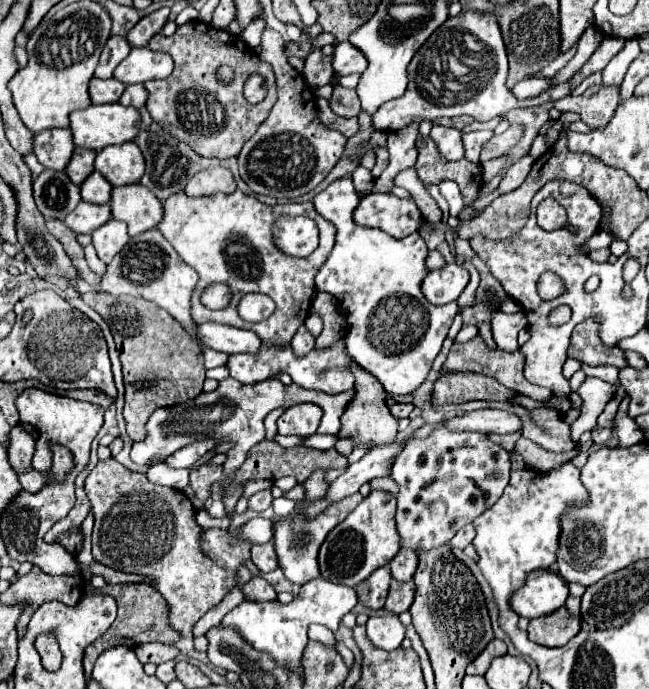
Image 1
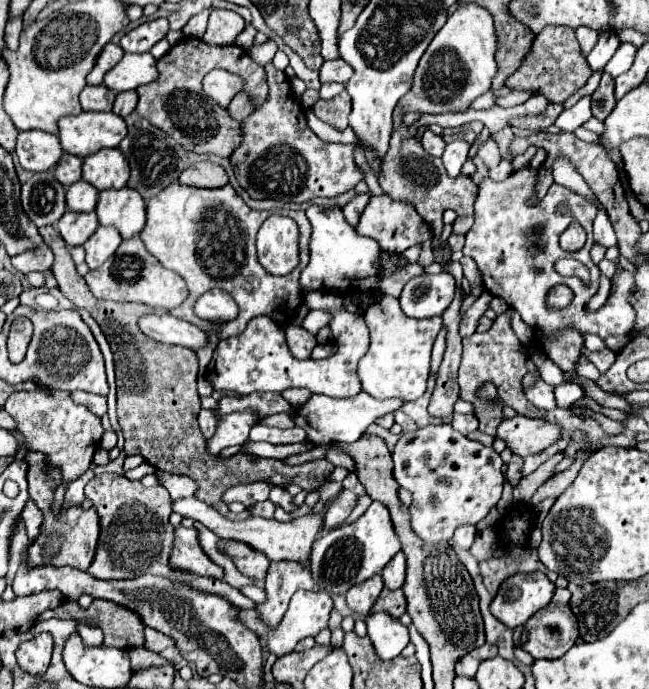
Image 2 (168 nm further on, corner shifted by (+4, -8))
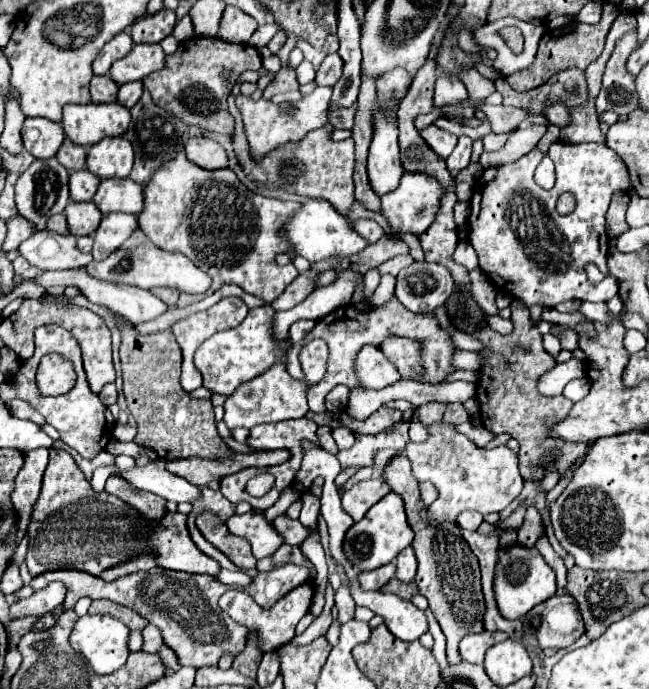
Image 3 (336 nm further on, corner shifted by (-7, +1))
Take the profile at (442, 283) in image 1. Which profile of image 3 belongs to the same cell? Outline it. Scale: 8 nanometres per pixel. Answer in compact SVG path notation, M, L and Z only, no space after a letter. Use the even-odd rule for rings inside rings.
M414 262L398 272L396 298L414 314L432 312L444 306L452 290L454 280L446 266Z

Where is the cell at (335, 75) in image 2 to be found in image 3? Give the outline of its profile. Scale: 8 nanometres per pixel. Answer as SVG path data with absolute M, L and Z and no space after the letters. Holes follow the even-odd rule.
M328 54L326 60L322 62L320 70L316 72L316 84L318 86L334 86L336 78L340 78L340 66L344 66L344 62L340 62L340 56Z

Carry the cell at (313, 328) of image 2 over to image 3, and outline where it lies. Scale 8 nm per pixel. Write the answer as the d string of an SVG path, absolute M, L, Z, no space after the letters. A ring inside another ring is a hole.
M368 270L366 274L364 274L364 300L370 300L370 296L374 294L374 290L378 288L378 284L380 284L380 274L378 274L378 270Z

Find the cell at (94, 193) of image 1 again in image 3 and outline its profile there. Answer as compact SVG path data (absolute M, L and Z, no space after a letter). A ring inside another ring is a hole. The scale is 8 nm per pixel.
M88 170L74 172L70 174L70 198L74 202L88 202L94 198L98 184L100 184L100 178L96 178L92 172Z

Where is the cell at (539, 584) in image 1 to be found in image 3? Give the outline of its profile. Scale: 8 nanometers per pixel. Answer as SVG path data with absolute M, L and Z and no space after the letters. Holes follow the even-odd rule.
M514 544L510 548L498 550L494 594L496 594L500 614L504 618L510 618L510 620L522 618L536 604L546 602L550 596L556 594L556 574L544 562L544 558L540 556L540 552L536 548L524 548L524 546Z

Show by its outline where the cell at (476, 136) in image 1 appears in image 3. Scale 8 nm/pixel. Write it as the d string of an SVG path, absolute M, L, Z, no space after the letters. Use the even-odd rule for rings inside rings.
M460 136L458 138L458 146L454 148L454 152L446 158L448 170L452 170L454 174L462 168L466 168L470 164L470 154L472 154L472 138L468 136Z

